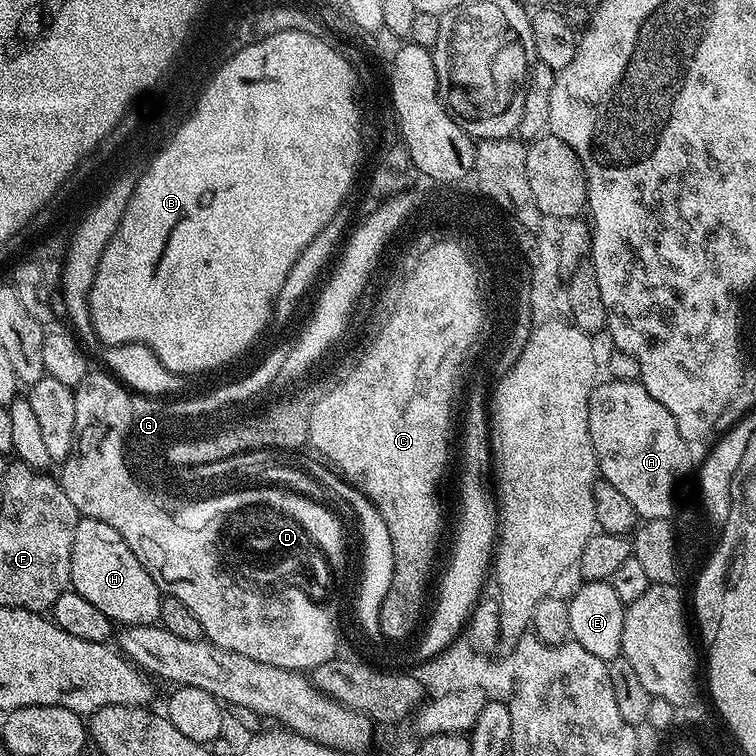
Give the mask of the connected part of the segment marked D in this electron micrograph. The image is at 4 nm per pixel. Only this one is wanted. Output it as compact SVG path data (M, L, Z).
M89 371L88 377L74 389L76 445L63 461L61 468L64 469L58 472L66 498L74 502L81 517L89 516L106 522L106 526L114 526L150 578L154 578L161 593L183 602L194 618L202 622L203 639L222 650L246 654L246 658L266 662L266 666L305 674L322 666L322 662L337 659L336 643L339 640L341 643L342 632L340 628L332 630L335 624L331 623L329 605L337 597L336 584L328 577L328 568L342 564L346 532L336 532L336 524L332 524L328 512L320 512L320 508L312 508L312 504L304 504L304 500L280 496L280 492L250 492L240 497L212 500L209 504L196 504L196 508L184 508L182 522L168 516L168 512L160 512L148 496L140 496L140 488L132 485L128 472L124 472L124 464L120 464L120 432L124 432L124 424L128 424L128 400L124 400L124 385L107 371L99 371Z

